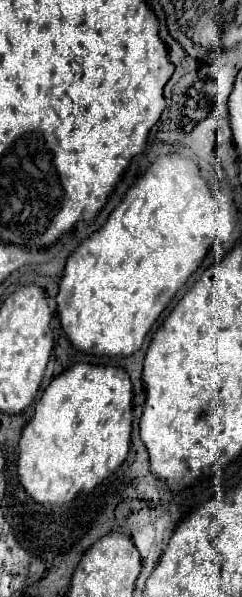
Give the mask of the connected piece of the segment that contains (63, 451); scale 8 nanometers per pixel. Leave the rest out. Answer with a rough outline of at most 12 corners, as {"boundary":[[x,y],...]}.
{"boundary":[[123,367],[53,377],[19,441],[45,505],[91,493],[129,453]]}

